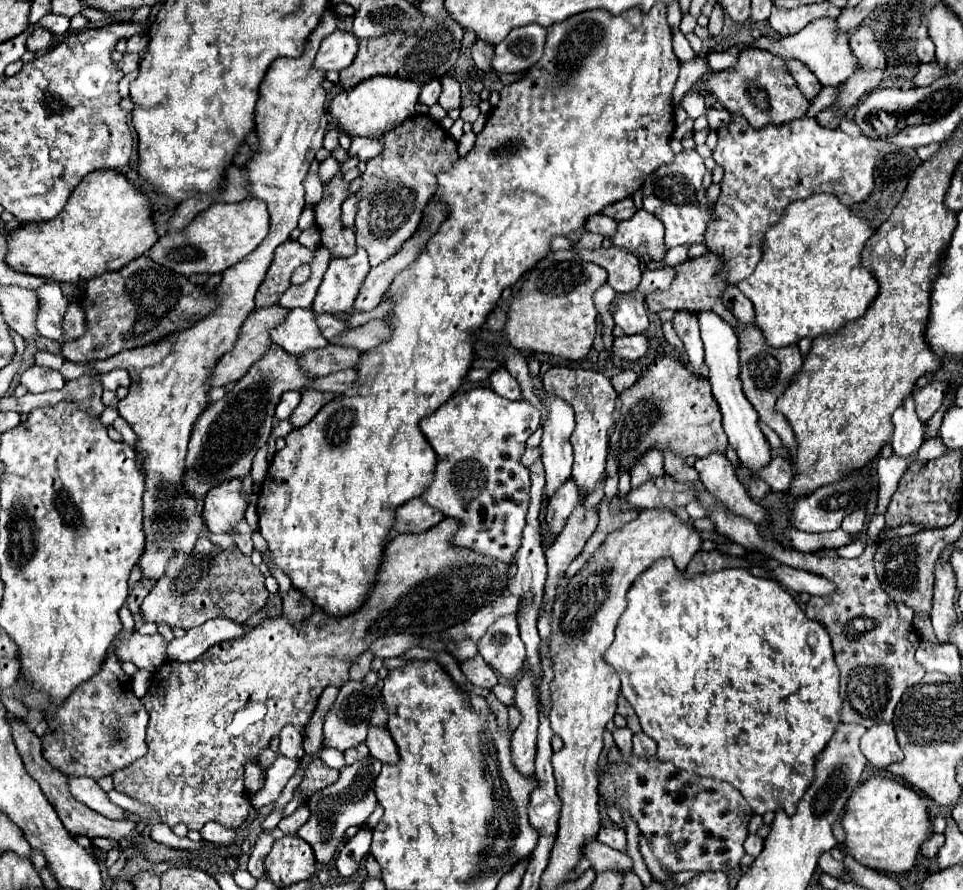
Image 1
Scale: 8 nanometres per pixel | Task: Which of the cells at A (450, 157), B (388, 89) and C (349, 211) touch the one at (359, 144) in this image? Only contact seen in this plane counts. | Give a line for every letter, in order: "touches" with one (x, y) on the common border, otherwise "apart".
A: touches (380, 152)
B: touches (365, 136)
C: apart

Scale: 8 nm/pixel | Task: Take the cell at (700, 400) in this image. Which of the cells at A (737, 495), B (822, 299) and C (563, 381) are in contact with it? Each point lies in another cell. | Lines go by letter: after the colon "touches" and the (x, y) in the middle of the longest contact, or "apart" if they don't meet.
A: touches (712, 452)
B: apart
C: touches (613, 425)

